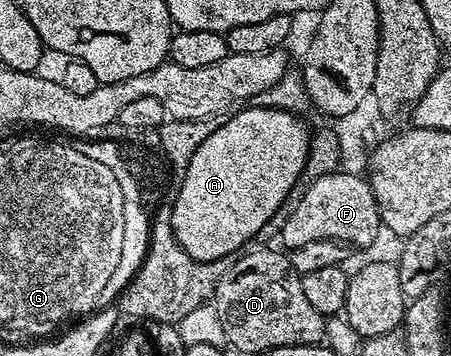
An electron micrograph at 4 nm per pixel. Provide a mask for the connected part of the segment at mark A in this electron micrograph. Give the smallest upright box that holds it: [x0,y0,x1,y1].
[171,107,311,263]

